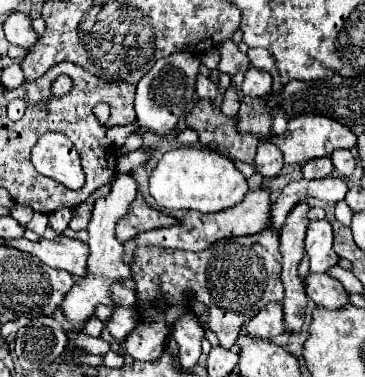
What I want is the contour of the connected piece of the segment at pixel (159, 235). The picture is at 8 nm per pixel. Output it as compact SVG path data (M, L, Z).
M259 187L255 191L249 191L243 203L239 203L235 209L227 209L223 213L213 213L211 217L195 211L187 211L179 225L165 227L165 229L153 229L145 231L131 241L125 243L125 261L131 263L133 251L137 245L155 245L155 247L167 247L167 249L183 249L183 251L203 251L211 243L223 237L237 237L237 235L255 235L271 225L271 197L267 187Z

